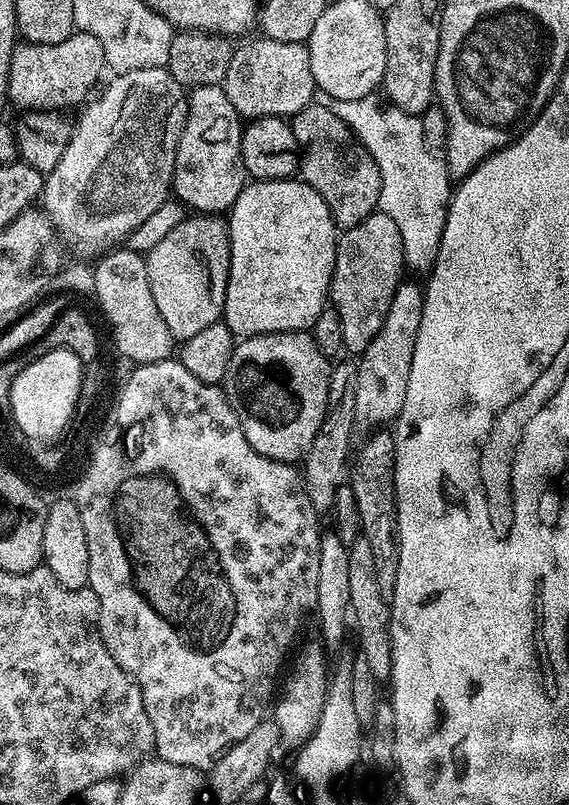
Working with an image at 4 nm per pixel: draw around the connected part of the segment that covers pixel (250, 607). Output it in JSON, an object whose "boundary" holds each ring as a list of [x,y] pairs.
{"boundary":[[[176,358],[141,364],[131,370],[133,372],[125,382],[120,398],[114,404],[116,417],[104,435],[100,451],[95,452],[92,471],[82,472],[80,485],[74,493],[78,514],[82,514],[82,526],[86,526],[86,546],[90,550],[88,587],[98,594],[100,641],[114,662],[140,688],[141,702],[152,727],[155,755],[179,768],[203,769],[232,744],[253,735],[260,728],[264,707],[268,699],[269,704],[273,699],[281,675],[280,663],[300,632],[304,612],[311,613],[316,607],[322,526],[316,522],[318,510],[310,502],[301,473],[297,469],[295,472],[291,463],[271,460],[253,450],[250,442],[246,442],[246,434],[242,434],[223,387],[194,378],[194,374],[190,374],[190,370],[186,370],[186,366],[182,366]]]}

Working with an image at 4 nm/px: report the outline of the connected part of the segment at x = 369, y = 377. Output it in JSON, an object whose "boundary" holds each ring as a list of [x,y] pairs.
{"boundary":[[[401,282],[398,286],[390,302],[386,322],[382,322],[382,330],[378,330],[378,334],[374,334],[374,342],[370,342],[370,346],[359,353],[356,385],[350,389],[352,414],[357,429],[376,430],[391,425],[402,410],[402,402],[406,402],[406,382],[410,382],[410,366],[424,305],[421,287],[408,283]]]}

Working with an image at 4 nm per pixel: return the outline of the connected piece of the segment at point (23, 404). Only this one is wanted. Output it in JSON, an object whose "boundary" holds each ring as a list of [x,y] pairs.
{"boundary":[[[71,348],[50,350],[50,354],[42,354],[38,362],[30,362],[30,366],[26,366],[26,370],[14,378],[10,390],[10,406],[25,441],[56,439],[56,432],[66,421],[76,396],[77,380],[80,380],[79,375],[83,369],[79,359],[81,357]]]}

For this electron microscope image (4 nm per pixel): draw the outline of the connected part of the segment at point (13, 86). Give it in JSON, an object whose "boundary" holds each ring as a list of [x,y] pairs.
{"boundary":[[[85,35],[61,44],[17,43],[10,58],[8,99],[19,110],[40,110],[60,96],[64,104],[76,101],[105,67],[102,44],[95,37]]]}

